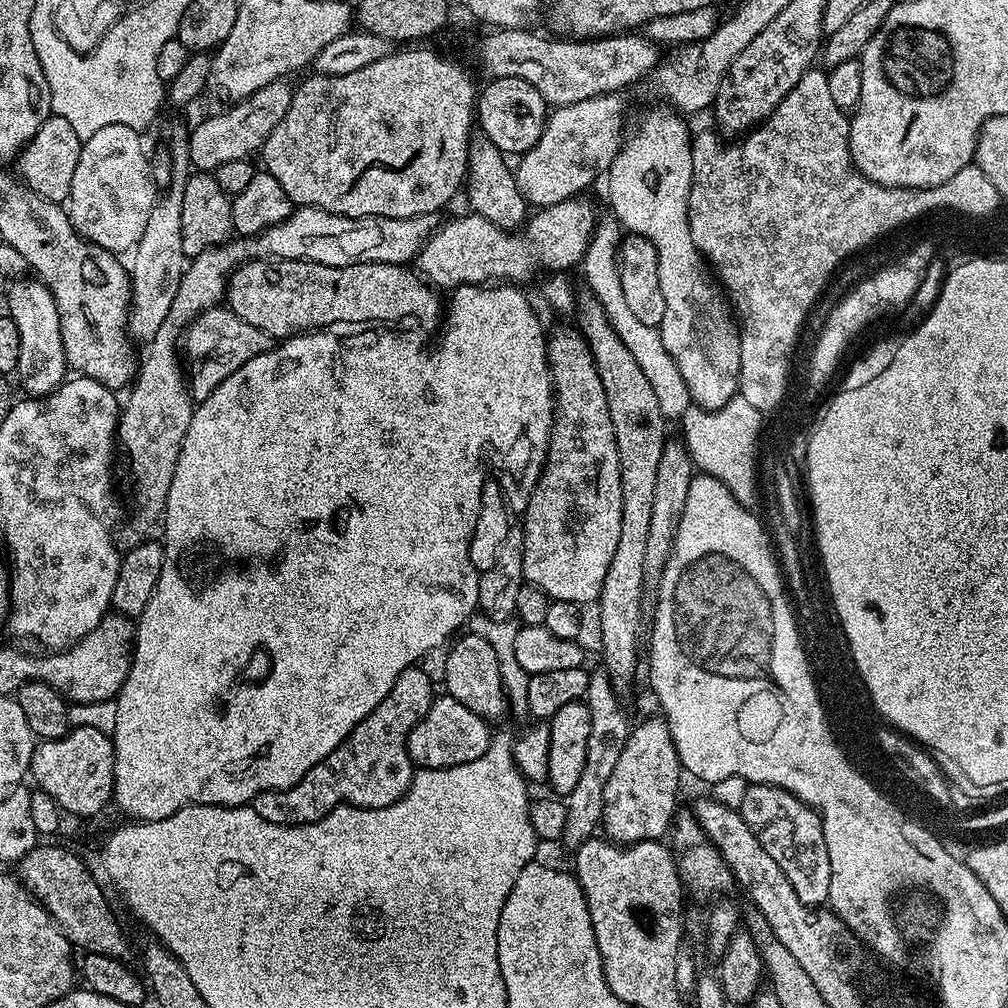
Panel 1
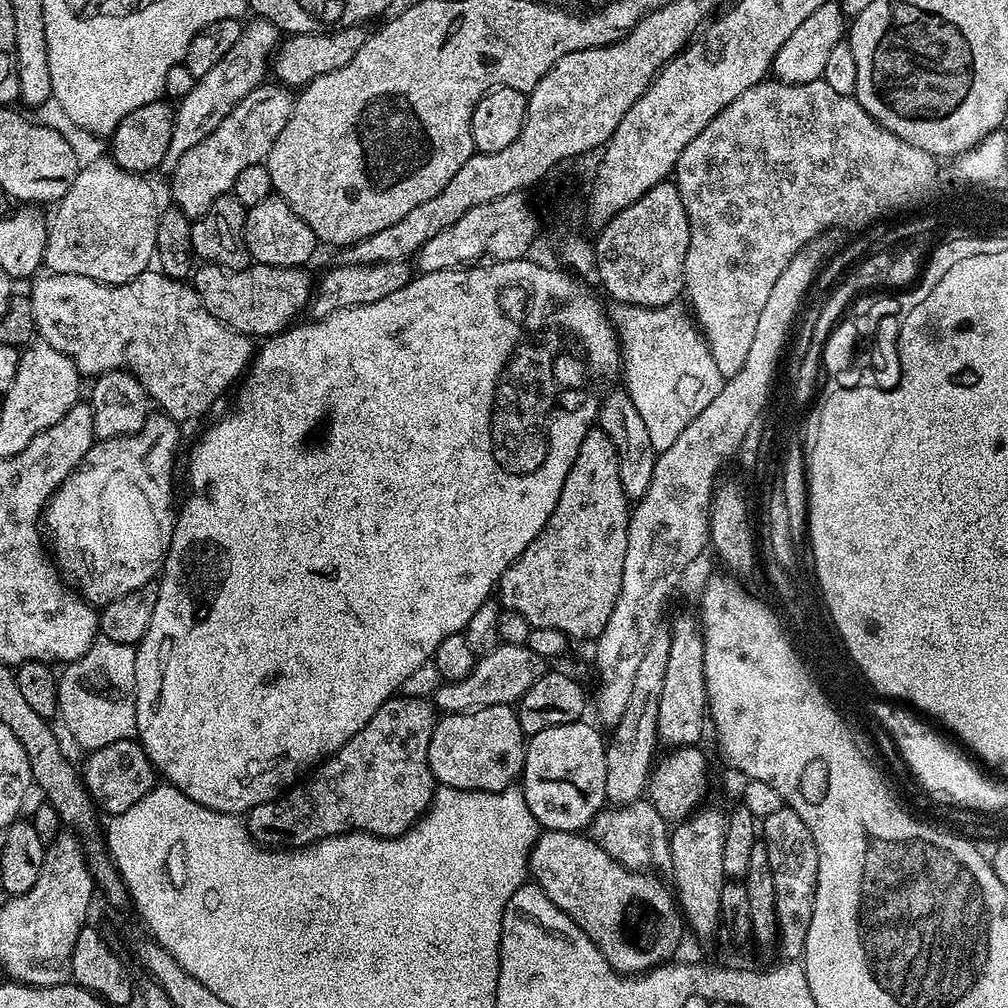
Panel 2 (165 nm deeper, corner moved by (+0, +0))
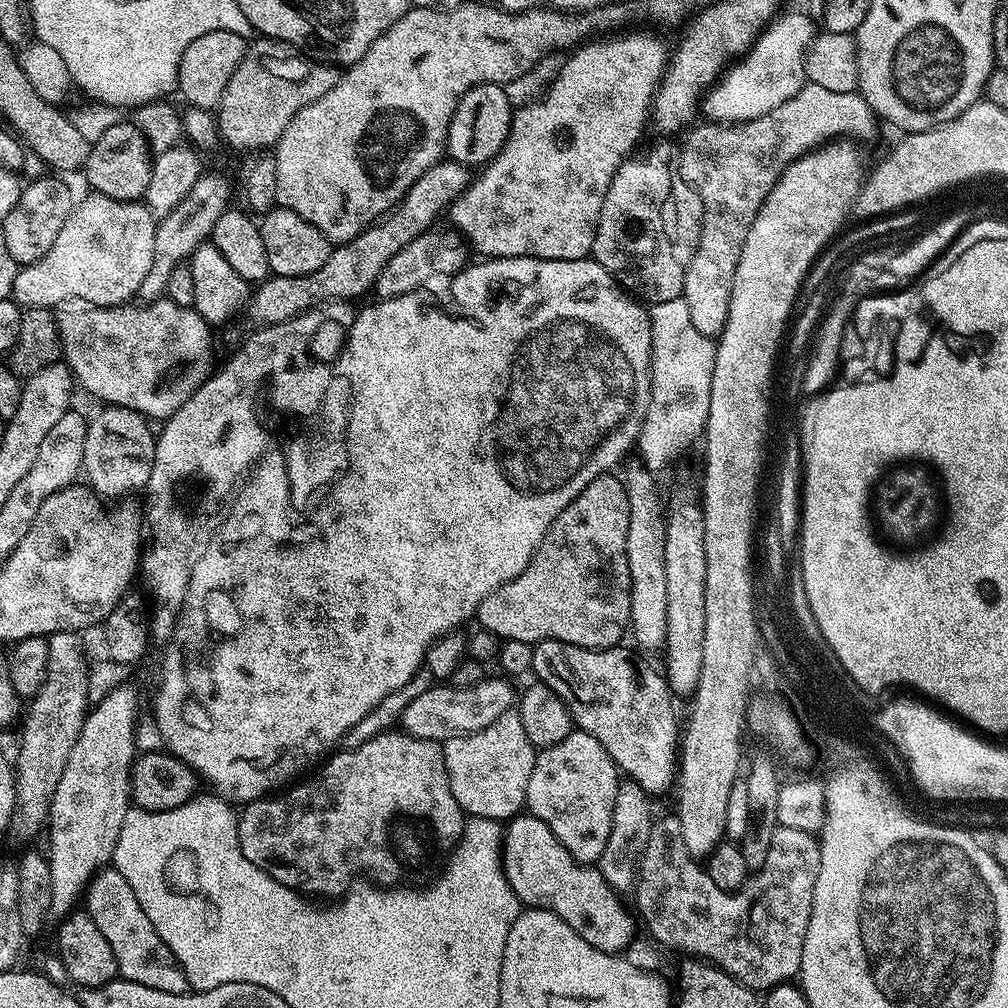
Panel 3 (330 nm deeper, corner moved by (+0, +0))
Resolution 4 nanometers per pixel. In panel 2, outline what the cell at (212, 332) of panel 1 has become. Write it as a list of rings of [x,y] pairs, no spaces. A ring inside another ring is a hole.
[[[159,270],[143,272],[124,284],[103,284],[82,274],[57,272],[37,275],[31,284],[34,322],[43,343],[70,357],[84,378],[95,378],[117,370],[131,372],[149,399],[177,423],[186,424],[186,421],[204,415],[228,390],[224,385],[224,372],[236,372],[242,376],[251,363],[253,341],[218,322],[218,318],[202,306],[191,283],[183,279],[173,280]]]

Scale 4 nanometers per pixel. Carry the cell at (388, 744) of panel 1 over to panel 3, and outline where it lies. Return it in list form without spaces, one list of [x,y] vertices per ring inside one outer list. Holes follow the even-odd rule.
[[[387,730],[370,738],[369,741],[363,742],[362,746],[358,746],[356,749],[344,748],[332,755],[323,761],[323,764],[325,763],[324,769],[313,780],[308,780],[305,784],[298,785],[297,788],[289,787],[287,789],[289,792],[285,796],[272,794],[267,798],[243,805],[244,812],[242,808],[238,816],[238,842],[242,846],[242,854],[246,854],[246,858],[250,858],[250,862],[254,862],[254,866],[258,866],[263,872],[270,874],[278,883],[285,884],[286,887],[301,894],[307,894],[312,898],[320,898],[316,896],[332,896],[328,898],[343,896],[353,881],[359,877],[356,876],[359,872],[365,872],[368,875],[365,877],[371,878],[380,886],[396,886],[401,881],[411,881],[408,879],[411,878],[412,872],[420,872],[424,882],[431,881],[441,871],[442,865],[451,857],[456,845],[459,844],[466,823],[465,813],[460,811],[454,794],[450,794],[450,782],[446,774],[443,747],[437,741],[409,736],[403,730]]]

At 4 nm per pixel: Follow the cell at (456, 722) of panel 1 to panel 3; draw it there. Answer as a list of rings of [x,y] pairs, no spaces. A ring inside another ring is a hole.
[[[519,711],[502,714],[477,732],[445,740],[442,747],[450,794],[454,794],[461,812],[472,818],[507,822],[525,807],[537,749],[526,738]]]

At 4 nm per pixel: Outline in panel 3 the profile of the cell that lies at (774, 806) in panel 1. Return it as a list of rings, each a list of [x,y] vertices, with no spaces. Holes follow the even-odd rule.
[[[672,826],[672,829],[664,828],[661,830],[661,832],[659,829],[658,835],[648,843],[648,850],[647,852],[644,853],[644,858],[642,861],[643,876],[642,876],[642,879],[639,879],[637,881],[636,887],[634,889],[634,897],[636,896],[636,904],[638,907],[640,907],[641,913],[639,912],[639,915],[642,917],[643,927],[644,927],[644,924],[646,927],[648,927],[649,934],[652,935],[653,938],[656,939],[658,943],[665,944],[665,946],[668,948],[677,948],[678,951],[684,952],[680,954],[687,954],[689,957],[692,957],[692,958],[699,958],[702,953],[708,952],[708,959],[711,958],[711,956],[716,956],[716,967],[722,969],[722,971],[725,972],[726,974],[730,974],[731,976],[735,978],[736,981],[738,981],[738,983],[744,984],[747,988],[752,989],[752,991],[757,994],[767,993],[768,989],[777,988],[779,984],[783,984],[785,982],[791,981],[793,977],[795,977],[797,973],[799,973],[800,971],[800,963],[802,962],[802,946],[804,945],[804,939],[806,938],[806,930],[810,926],[810,914],[812,913],[812,903],[814,902],[814,886],[816,885],[816,879],[818,878],[818,874],[820,873],[820,841],[819,839],[817,839],[817,837],[813,835],[813,833],[811,832],[803,832],[802,830],[794,830],[793,828],[777,827],[776,833],[774,833],[774,835],[772,836],[772,841],[770,842],[770,850],[768,851],[768,856],[764,860],[763,869],[759,873],[759,876],[761,875],[760,876],[761,888],[758,889],[757,892],[753,894],[752,905],[750,905],[749,908],[745,910],[745,912],[744,912],[744,900],[742,897],[731,896],[731,894],[728,893],[731,891],[722,890],[721,885],[719,884],[714,884],[711,882],[705,882],[705,884],[700,884],[700,872],[702,876],[702,868],[701,868],[701,865],[699,868],[699,866],[696,864],[699,864],[697,857],[691,856],[691,854],[686,850],[686,846],[684,845],[684,843],[682,842],[682,838],[680,837],[679,827]]]

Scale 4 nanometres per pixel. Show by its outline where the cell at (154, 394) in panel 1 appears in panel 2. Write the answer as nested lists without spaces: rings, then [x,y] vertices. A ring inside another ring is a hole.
[[[156,410],[148,415],[146,422],[134,434],[115,436],[109,440],[97,439],[90,451],[84,455],[83,462],[64,479],[62,486],[54,493],[52,499],[48,501],[48,507],[42,513],[42,524],[46,529],[46,536],[50,541],[51,551],[58,561],[58,567],[66,577],[67,583],[79,595],[83,596],[89,604],[93,606],[109,604],[118,598],[122,598],[122,594],[130,594],[142,586],[153,583],[159,577],[164,566],[164,559],[168,557],[168,547],[172,541],[172,528],[176,525],[176,517],[178,515],[174,504],[172,508],[172,471],[176,468],[176,451],[180,448],[180,430],[182,428],[179,423],[172,420],[167,413]]]

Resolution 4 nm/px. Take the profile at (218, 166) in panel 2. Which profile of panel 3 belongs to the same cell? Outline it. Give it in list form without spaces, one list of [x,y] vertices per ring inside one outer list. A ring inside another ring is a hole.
[[[201,174],[190,194],[186,194],[186,198],[170,214],[159,217],[154,234],[154,259],[150,261],[150,270],[146,270],[146,278],[142,278],[138,293],[141,301],[158,300],[165,295],[167,282],[175,268],[183,265],[193,250],[211,237],[214,222],[218,222],[218,218],[222,218],[229,207],[227,178]]]

